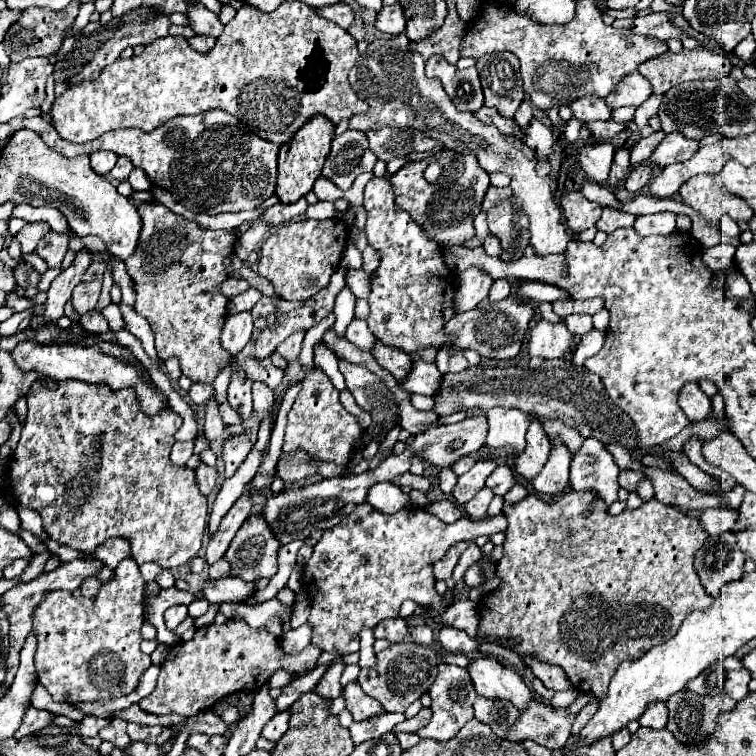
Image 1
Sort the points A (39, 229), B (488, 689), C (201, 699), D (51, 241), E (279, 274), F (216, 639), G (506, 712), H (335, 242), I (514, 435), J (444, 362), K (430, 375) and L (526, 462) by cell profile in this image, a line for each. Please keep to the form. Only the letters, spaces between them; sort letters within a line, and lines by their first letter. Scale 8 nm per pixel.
A
B
C F
D
E H
G
I
J
K
L

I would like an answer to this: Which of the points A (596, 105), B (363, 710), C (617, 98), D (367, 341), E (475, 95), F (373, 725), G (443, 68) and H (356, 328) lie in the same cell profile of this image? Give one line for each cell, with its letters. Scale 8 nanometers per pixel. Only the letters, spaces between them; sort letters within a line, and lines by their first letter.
A
B
C
D H
E G
F

